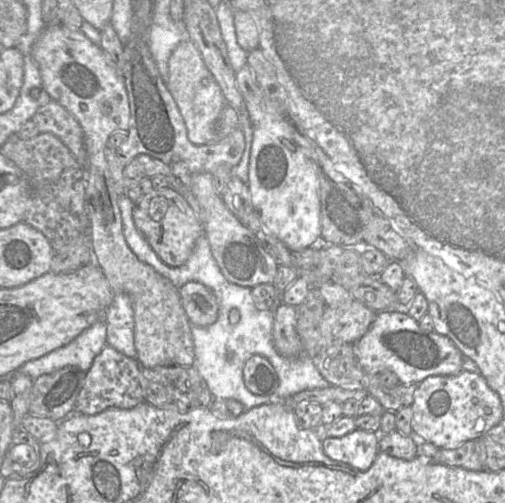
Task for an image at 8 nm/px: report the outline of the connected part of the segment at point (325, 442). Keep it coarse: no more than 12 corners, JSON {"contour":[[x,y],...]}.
{"contour":[[379,432],[322,439],[332,460],[358,470],[379,454]]}

